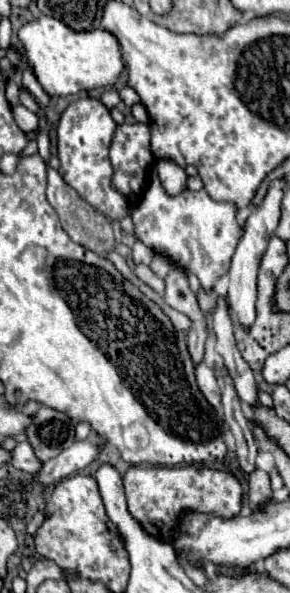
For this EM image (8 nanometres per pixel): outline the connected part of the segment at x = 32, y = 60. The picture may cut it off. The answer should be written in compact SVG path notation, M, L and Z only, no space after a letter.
M40 16L32 22L26 22L18 30L18 38L24 48L26 64L32 68L36 80L50 98L114 86L114 82L124 70L118 40L108 30L74 32L56 18Z

